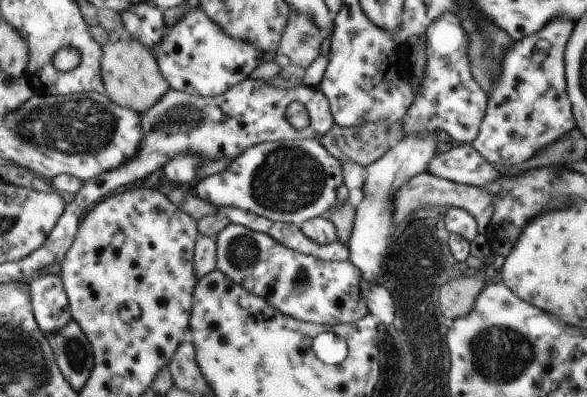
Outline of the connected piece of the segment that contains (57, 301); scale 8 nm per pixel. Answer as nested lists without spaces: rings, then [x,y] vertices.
[[[38,275],[30,286],[36,317],[48,336],[60,333],[75,320],[63,276]]]

